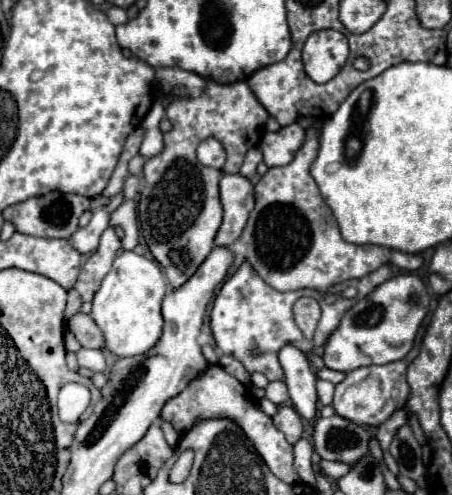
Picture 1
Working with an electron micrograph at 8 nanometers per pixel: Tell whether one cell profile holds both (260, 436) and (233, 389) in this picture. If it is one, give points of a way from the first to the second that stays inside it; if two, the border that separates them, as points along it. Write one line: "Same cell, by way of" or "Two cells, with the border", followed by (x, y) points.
Same cell, by way of (248, 430)

